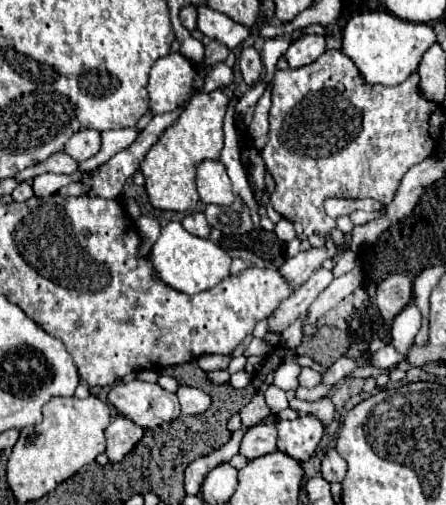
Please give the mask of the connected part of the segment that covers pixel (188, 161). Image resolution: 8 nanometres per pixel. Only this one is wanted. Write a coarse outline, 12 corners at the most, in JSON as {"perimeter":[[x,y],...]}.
{"perimeter":[[197,91],[141,161],[155,209],[197,207],[231,99]]}

